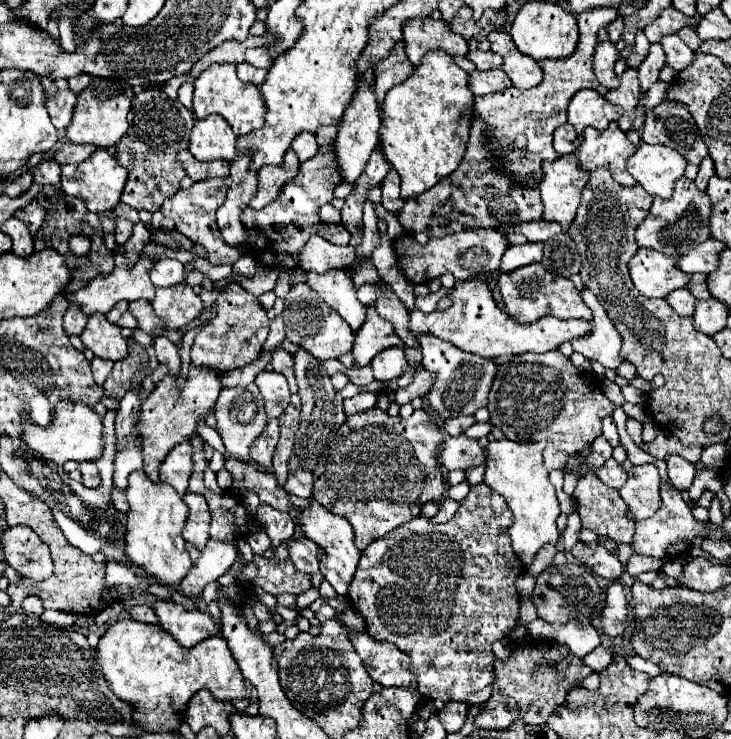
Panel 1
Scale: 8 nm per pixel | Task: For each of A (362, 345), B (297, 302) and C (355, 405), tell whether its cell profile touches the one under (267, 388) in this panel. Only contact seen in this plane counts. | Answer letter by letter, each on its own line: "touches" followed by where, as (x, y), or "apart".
A: apart
B: apart
C: apart

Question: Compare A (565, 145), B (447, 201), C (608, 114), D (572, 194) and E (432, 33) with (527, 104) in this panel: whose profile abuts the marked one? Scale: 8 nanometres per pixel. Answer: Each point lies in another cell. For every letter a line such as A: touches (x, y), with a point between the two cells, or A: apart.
A: touches (552, 137)
B: touches (515, 180)
C: touches (571, 99)
D: touches (541, 168)
E: apart

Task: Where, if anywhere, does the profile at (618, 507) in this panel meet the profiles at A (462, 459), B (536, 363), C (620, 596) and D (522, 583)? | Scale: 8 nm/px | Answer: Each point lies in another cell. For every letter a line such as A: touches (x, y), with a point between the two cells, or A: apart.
A: apart
B: touches (575, 453)
C: apart
D: apart

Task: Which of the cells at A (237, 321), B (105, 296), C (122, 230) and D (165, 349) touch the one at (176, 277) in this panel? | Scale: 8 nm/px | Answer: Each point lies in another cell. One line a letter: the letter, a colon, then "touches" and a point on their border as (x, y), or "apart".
A: apart
B: touches (149, 274)
C: apart
D: apart

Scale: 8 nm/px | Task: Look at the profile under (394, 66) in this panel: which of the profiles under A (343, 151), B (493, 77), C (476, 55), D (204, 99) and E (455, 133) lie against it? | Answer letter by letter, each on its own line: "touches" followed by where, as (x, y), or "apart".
A: touches (376, 101)
B: apart
C: apart
D: apart
E: touches (391, 88)

